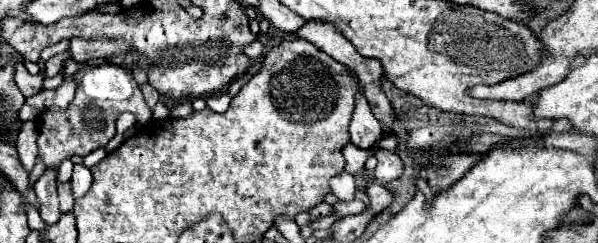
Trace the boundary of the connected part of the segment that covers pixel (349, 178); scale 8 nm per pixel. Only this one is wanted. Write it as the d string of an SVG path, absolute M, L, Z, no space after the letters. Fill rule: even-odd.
M344 171L340 177L330 179L330 187L332 187L332 193L338 199L342 199L342 201L352 201L354 199L354 191L356 191L354 175L350 175L350 173Z

